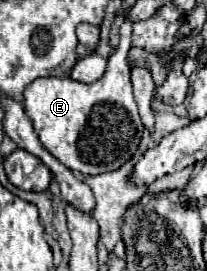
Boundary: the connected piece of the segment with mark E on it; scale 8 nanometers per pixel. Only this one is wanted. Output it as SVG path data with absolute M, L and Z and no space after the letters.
M122 23L120 27L120 47L110 55L104 75L94 83L78 83L70 77L44 77L36 79L28 89L24 91L24 111L34 123L34 129L38 131L38 137L42 145L66 167L72 171L78 171L82 175L100 175L120 169L126 161L132 159L136 153L140 139L142 139L142 119L138 115L138 105L132 93L132 81L130 81L130 67L126 63L126 55L130 49L130 35L132 25Z

